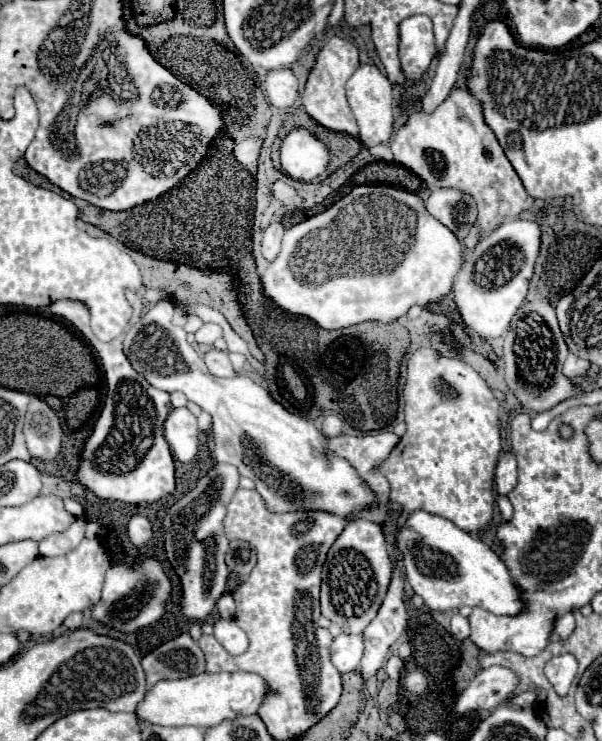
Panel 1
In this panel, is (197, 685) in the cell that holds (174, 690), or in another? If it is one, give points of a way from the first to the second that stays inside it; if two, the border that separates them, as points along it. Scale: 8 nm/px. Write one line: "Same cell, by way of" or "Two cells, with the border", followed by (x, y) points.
Same cell, by way of (189, 697)

